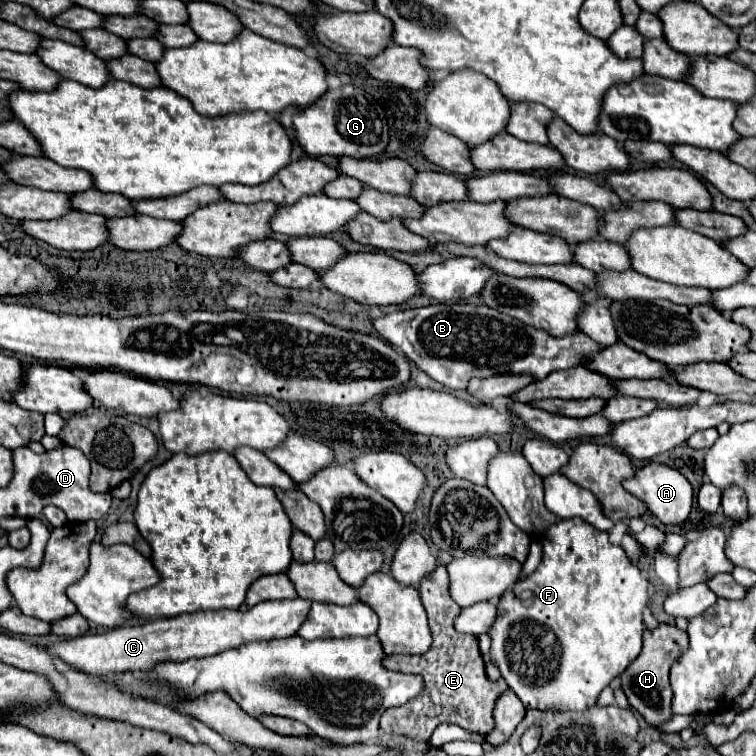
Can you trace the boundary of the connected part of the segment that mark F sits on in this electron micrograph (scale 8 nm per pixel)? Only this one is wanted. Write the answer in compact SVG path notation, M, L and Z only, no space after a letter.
M578 517L562 519L556 525L552 525L552 529L548 529L544 539L540 541L540 545L542 545L542 561L536 567L536 571L532 575L528 575L526 579L518 581L512 589L508 589L508 593L500 595L500 601L496 605L496 609L498 609L496 623L492 625L492 629L488 633L490 639L492 639L492 645L490 645L490 651L484 655L484 661L486 663L492 661L500 669L508 689L512 689L526 707L532 707L532 709L574 709L574 711L584 711L584 709L596 705L596 699L598 699L600 691L604 687L608 687L610 681L614 677L618 677L640 655L642 633L644 633L642 609L648 605L648 595L646 595L648 579L628 559L628 555L624 553L624 549L620 545L610 543L608 533L598 531L596 527L592 527L590 523L586 523L584 519L578 519Z

